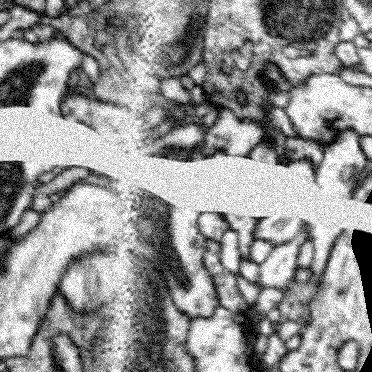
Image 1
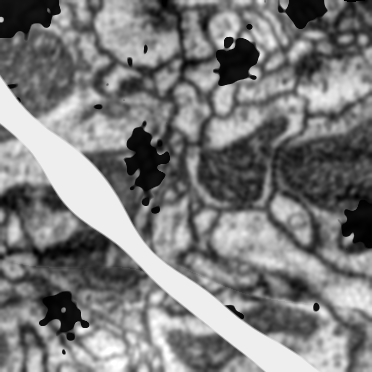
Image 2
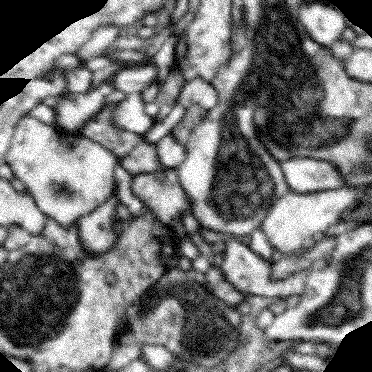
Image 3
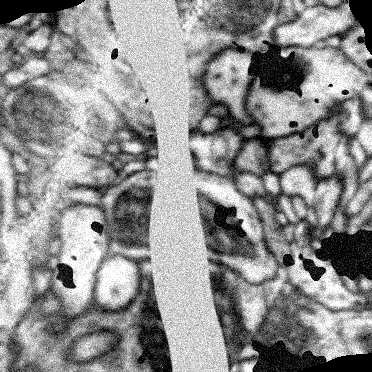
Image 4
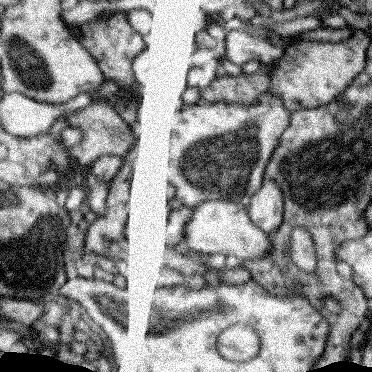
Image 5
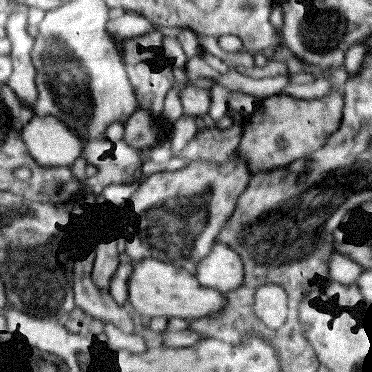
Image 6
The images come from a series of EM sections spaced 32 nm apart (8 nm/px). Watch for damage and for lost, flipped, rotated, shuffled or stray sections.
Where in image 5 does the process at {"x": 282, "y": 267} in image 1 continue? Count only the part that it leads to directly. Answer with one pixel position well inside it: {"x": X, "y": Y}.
{"x": 241, "y": 47}

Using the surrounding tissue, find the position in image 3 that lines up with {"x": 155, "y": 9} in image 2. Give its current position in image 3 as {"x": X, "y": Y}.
{"x": 66, "y": 145}

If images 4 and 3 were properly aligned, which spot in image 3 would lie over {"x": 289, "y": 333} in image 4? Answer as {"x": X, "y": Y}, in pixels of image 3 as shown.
{"x": 275, "y": 21}

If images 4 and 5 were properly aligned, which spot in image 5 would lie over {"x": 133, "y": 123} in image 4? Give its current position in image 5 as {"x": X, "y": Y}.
{"x": 51, "y": 181}

